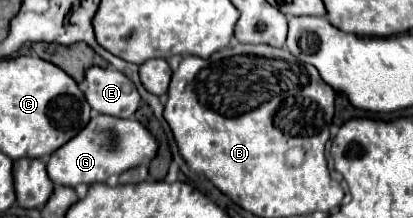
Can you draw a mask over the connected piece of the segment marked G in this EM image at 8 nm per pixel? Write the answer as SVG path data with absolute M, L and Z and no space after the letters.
M95 115L91 123L77 133L65 147L57 149L47 161L47 173L55 185L75 187L79 183L101 183L109 175L119 175L143 161L153 159L157 143L137 119L113 119L109 115Z

